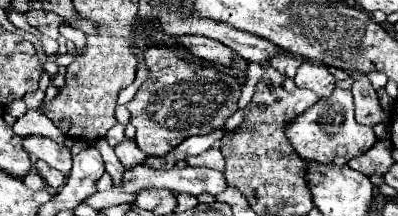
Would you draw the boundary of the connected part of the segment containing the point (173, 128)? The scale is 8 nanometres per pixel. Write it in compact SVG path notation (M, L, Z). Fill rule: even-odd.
M150 46L144 52L146 64L150 68L150 78L140 86L136 96L128 102L130 120L136 126L136 144L148 156L166 156L184 138L194 134L210 134L212 130L224 128L226 120L238 110L238 100L242 94L242 74L234 74L234 68L222 64L212 64L202 58L194 58L182 46Z

